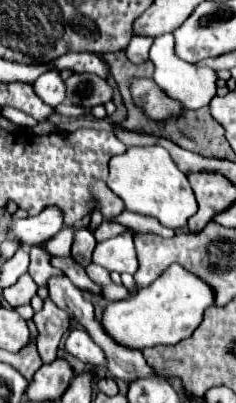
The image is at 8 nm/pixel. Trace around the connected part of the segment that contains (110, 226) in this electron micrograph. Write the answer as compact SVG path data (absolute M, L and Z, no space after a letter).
M102 222L102 224L94 230L94 238L96 238L98 242L102 242L102 240L114 238L114 236L118 236L118 234L122 234L122 232L126 232L126 230L128 230L128 228L122 226L122 224L116 224L116 222Z

